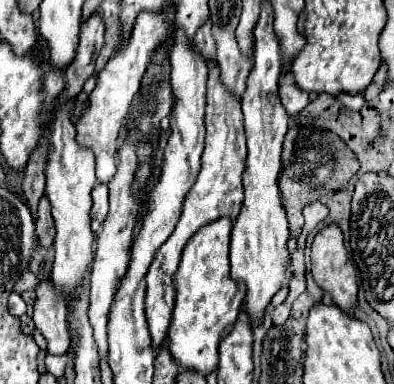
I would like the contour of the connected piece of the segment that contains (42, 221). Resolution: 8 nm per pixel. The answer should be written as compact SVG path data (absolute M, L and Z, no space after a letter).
M43 196L41 202L39 202L39 216L37 216L37 222L35 222L35 232L37 232L37 238L39 238L43 248L51 248L53 246L55 220L51 216L51 204L49 204L47 196Z

